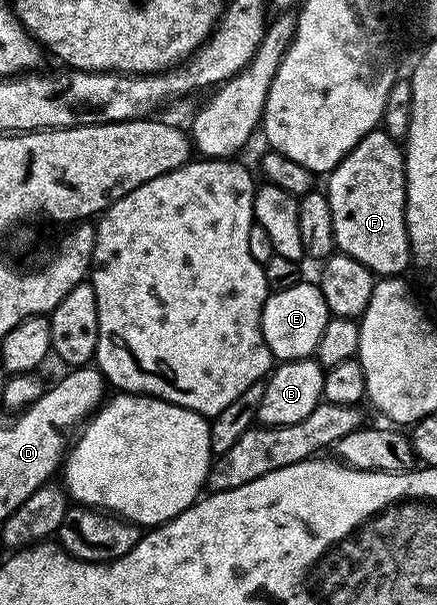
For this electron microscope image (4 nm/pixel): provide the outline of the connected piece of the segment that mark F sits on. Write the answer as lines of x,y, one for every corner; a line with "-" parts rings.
382,129
369,132
326,176
325,194
333,217
335,246
340,252
365,265
376,276
399,277
411,262
411,242
407,239
405,205
407,204
407,165
405,151

